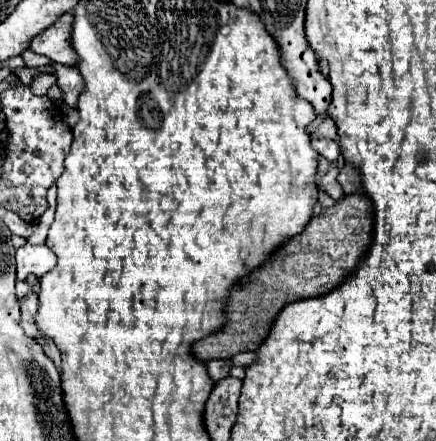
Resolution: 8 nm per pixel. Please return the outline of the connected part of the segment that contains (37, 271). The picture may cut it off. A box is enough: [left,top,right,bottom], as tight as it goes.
[16,243,56,281]

